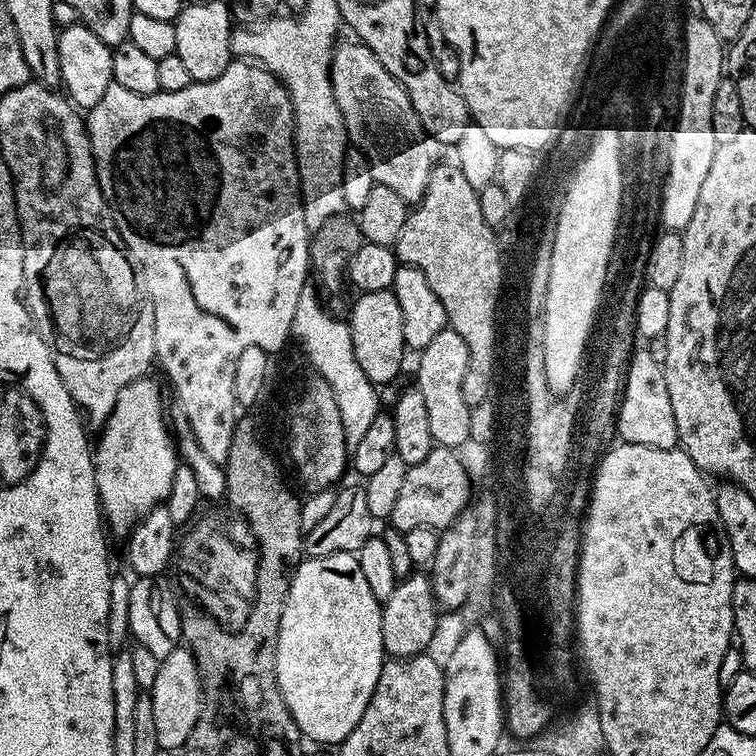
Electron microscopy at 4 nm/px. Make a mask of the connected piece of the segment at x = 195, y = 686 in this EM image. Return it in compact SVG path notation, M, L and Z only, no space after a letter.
M178 646L161 659L150 695L157 746L165 753L175 753L184 745L186 738L190 738L190 730L194 730L204 709L204 682L201 679L200 667L188 646Z

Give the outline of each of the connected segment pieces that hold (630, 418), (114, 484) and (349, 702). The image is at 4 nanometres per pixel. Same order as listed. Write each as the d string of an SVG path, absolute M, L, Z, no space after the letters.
M647 350L631 353L614 428L620 431L619 439L625 444L641 444L655 448L677 447L674 410L670 407L670 390L666 390L664 370L658 362L654 362L654 358L650 358Z
M149 378L131 380L118 394L114 410L110 410L107 420L99 429L100 441L95 441L92 462L96 466L96 489L100 495L100 511L103 519L110 525L110 532L120 538L127 537L137 522L151 508L163 505L170 494L174 482L178 452L170 435L170 424L164 420L164 400L160 388Z
M335 552L334 554L326 554L325 556L308 556L301 559L300 563L296 565L292 573L292 579L288 581L288 596L284 600L284 609L282 610L282 618L280 619L276 654L277 684L280 687L282 698L294 718L294 722L300 727L301 737L308 739L309 736L316 744L339 746L348 737L350 730L354 730L354 726L358 726L358 718L362 718L362 714L366 714L366 706L374 694L374 686L378 686L378 678L382 674L382 666L386 659L382 640L381 607L381 601L374 598L374 593L366 583L365 576L362 575L362 566L358 562L358 558L351 552Z

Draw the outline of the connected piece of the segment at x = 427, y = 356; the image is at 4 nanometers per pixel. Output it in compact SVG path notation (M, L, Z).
M444 328L442 334L430 342L430 346L419 349L420 365L416 368L416 380L422 399L426 401L426 415L430 417L430 434L433 441L439 447L460 450L463 444L470 441L470 418L472 409L466 406L466 398L462 398L462 378L466 378L466 366L468 365L468 351L466 342L452 328Z

